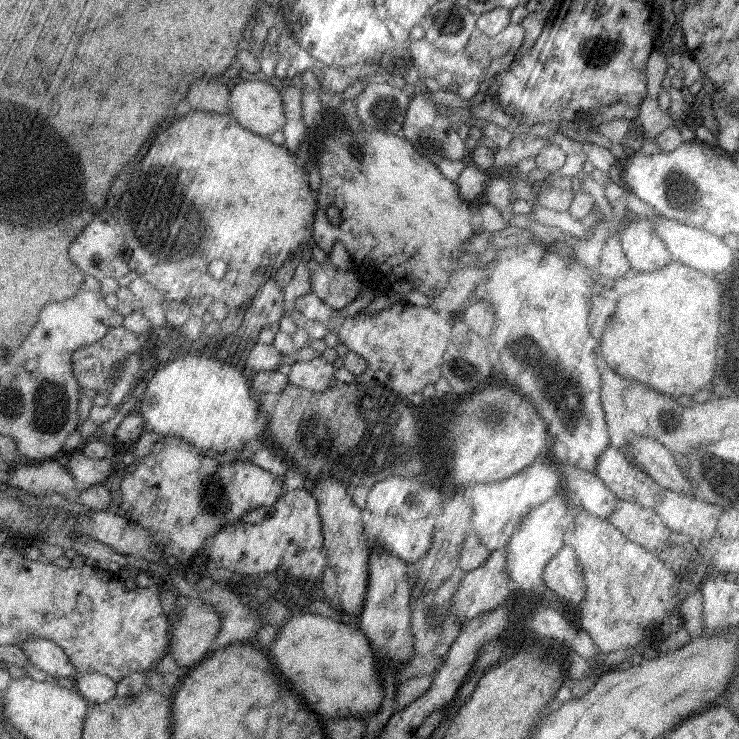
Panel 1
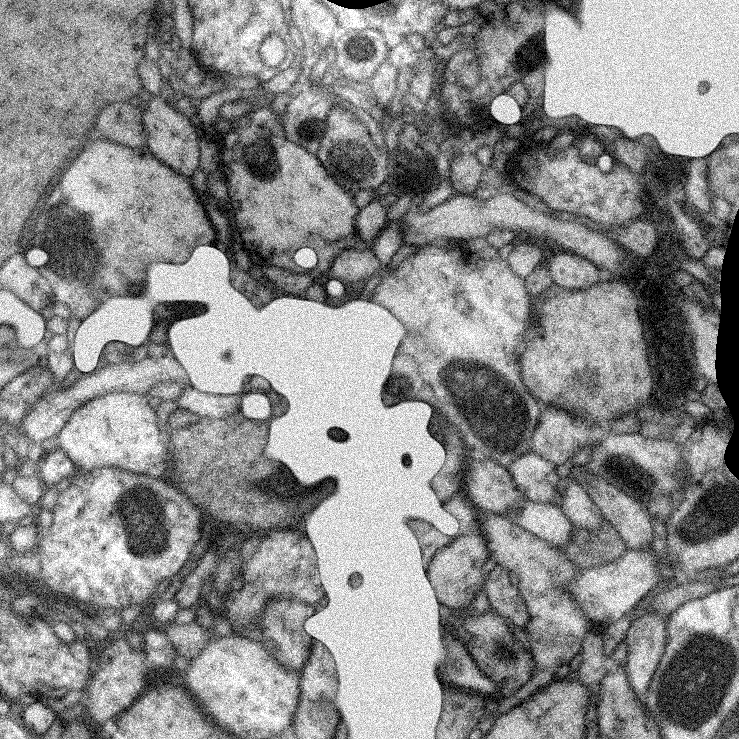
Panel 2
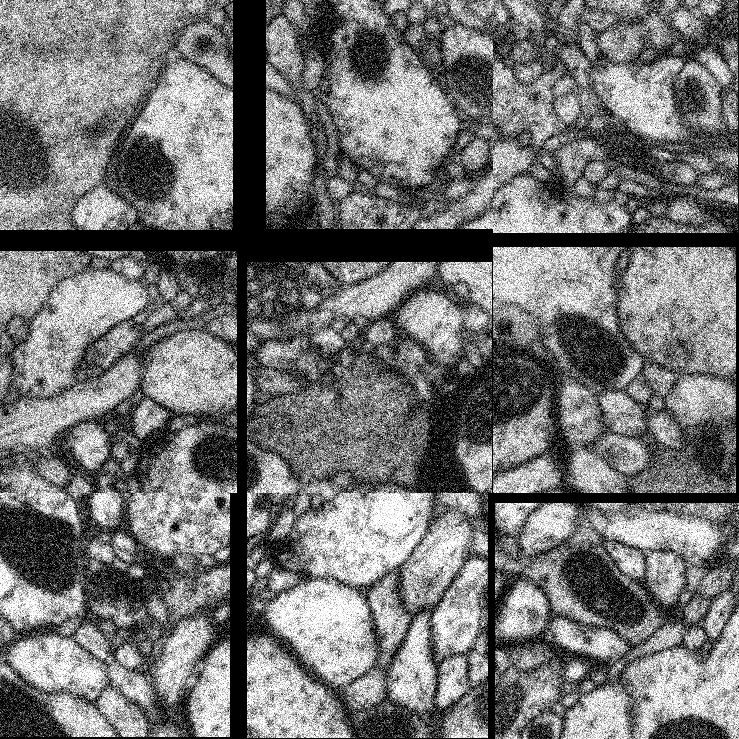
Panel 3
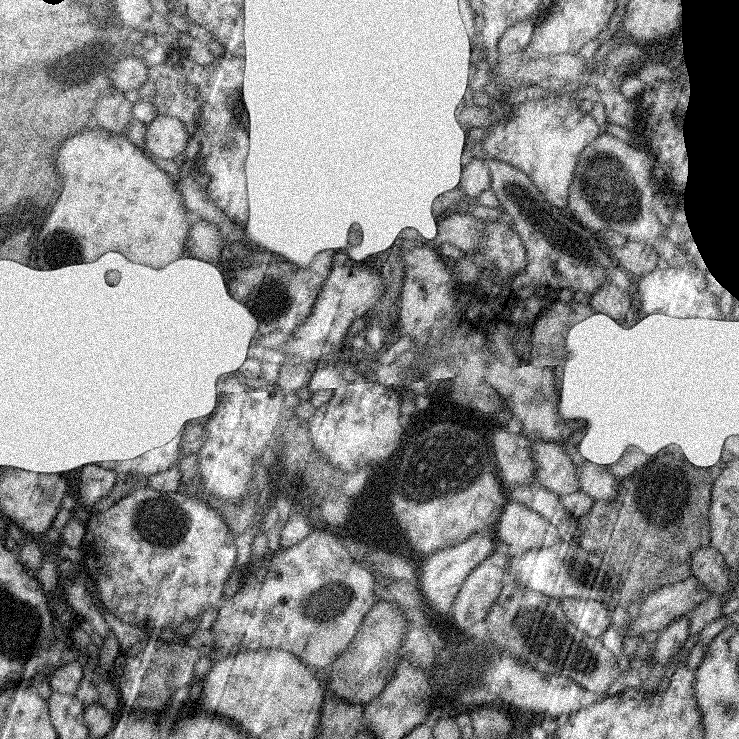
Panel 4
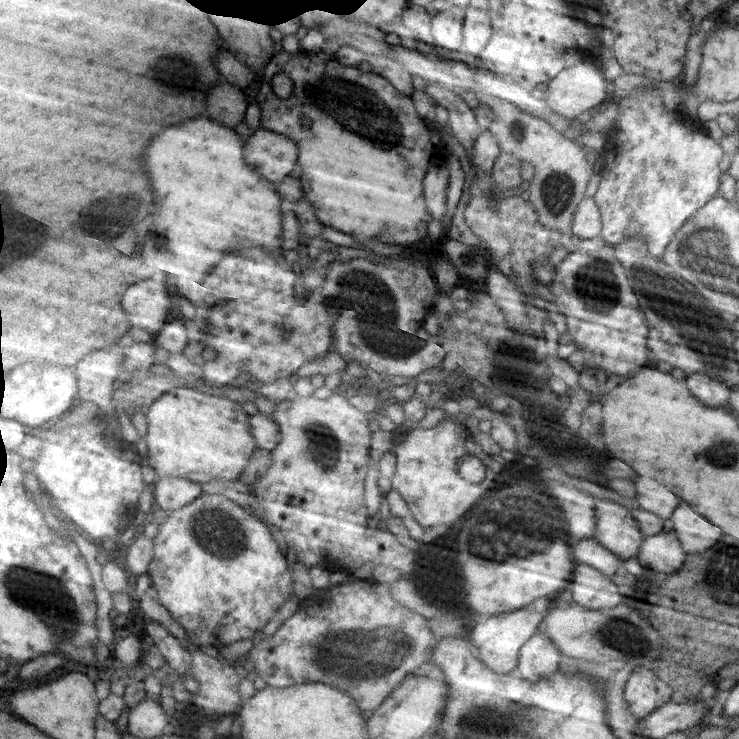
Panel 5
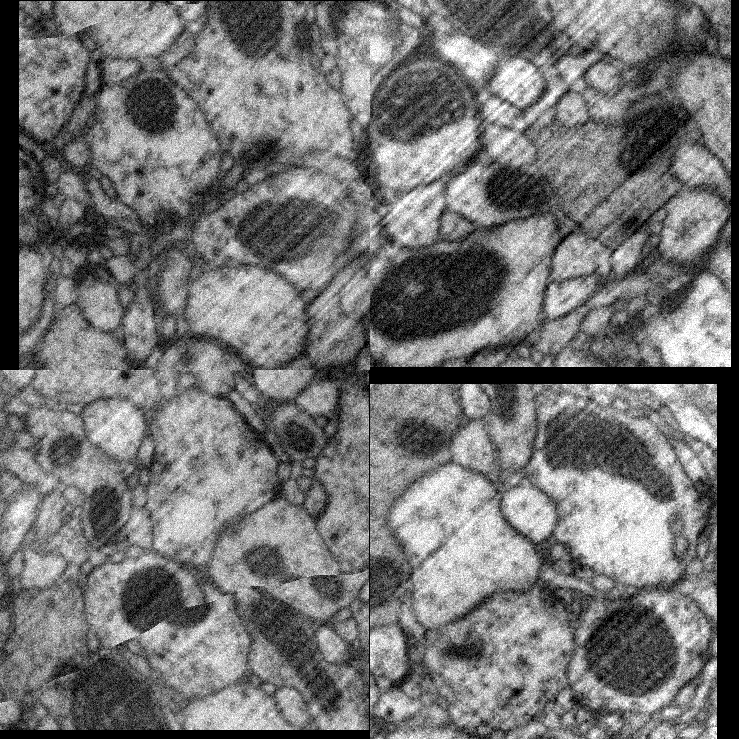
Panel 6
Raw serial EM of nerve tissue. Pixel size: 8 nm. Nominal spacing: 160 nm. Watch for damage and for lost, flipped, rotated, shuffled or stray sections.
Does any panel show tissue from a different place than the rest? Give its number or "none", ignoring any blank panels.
none

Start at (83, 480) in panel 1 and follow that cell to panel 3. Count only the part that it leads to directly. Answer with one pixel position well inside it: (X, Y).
(90, 444)

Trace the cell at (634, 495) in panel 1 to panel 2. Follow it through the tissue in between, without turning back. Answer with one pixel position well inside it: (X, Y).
(537, 478)

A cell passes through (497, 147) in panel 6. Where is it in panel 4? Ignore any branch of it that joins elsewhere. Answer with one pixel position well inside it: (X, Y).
(519, 526)

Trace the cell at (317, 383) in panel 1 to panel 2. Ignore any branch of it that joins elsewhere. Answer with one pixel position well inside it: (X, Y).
(208, 401)

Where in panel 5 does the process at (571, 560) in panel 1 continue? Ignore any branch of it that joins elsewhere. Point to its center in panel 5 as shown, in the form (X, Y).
(645, 693)

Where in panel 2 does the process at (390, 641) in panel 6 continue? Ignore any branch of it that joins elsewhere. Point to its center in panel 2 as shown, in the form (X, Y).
(19, 286)

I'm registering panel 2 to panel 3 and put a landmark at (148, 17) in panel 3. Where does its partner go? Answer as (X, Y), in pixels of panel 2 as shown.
(59, 90)

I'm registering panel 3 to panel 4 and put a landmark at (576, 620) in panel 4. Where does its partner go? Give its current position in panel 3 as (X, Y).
(628, 570)

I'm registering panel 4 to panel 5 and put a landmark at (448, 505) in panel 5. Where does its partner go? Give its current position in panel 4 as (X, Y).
(363, 460)

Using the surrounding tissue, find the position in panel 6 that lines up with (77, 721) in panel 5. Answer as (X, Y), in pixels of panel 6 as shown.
(37, 309)

